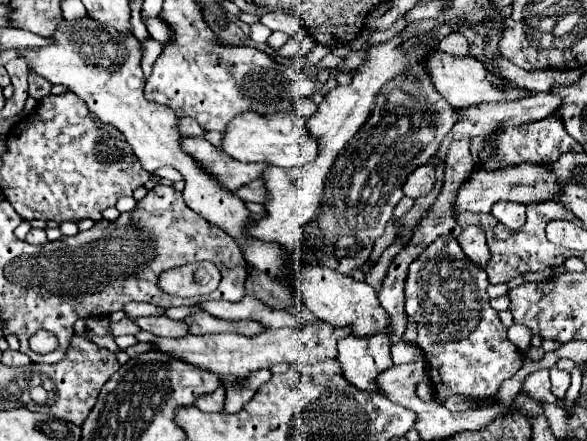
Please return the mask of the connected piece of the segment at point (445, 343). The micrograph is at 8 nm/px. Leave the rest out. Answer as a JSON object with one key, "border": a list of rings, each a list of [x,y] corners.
{"border":[[[438,237],[434,243],[430,243],[408,267],[406,277],[406,315],[412,317],[418,325],[418,339],[416,343],[422,347],[424,357],[432,369],[430,381],[434,385],[434,399],[438,403],[444,403],[448,395],[454,393],[466,393],[476,399],[494,397],[500,383],[504,379],[510,379],[520,367],[522,359],[518,355],[518,349],[510,343],[506,335],[506,327],[502,325],[498,311],[490,307],[490,297],[486,293],[488,279],[486,271],[480,269],[476,263],[472,263],[460,243],[454,237]]]}

